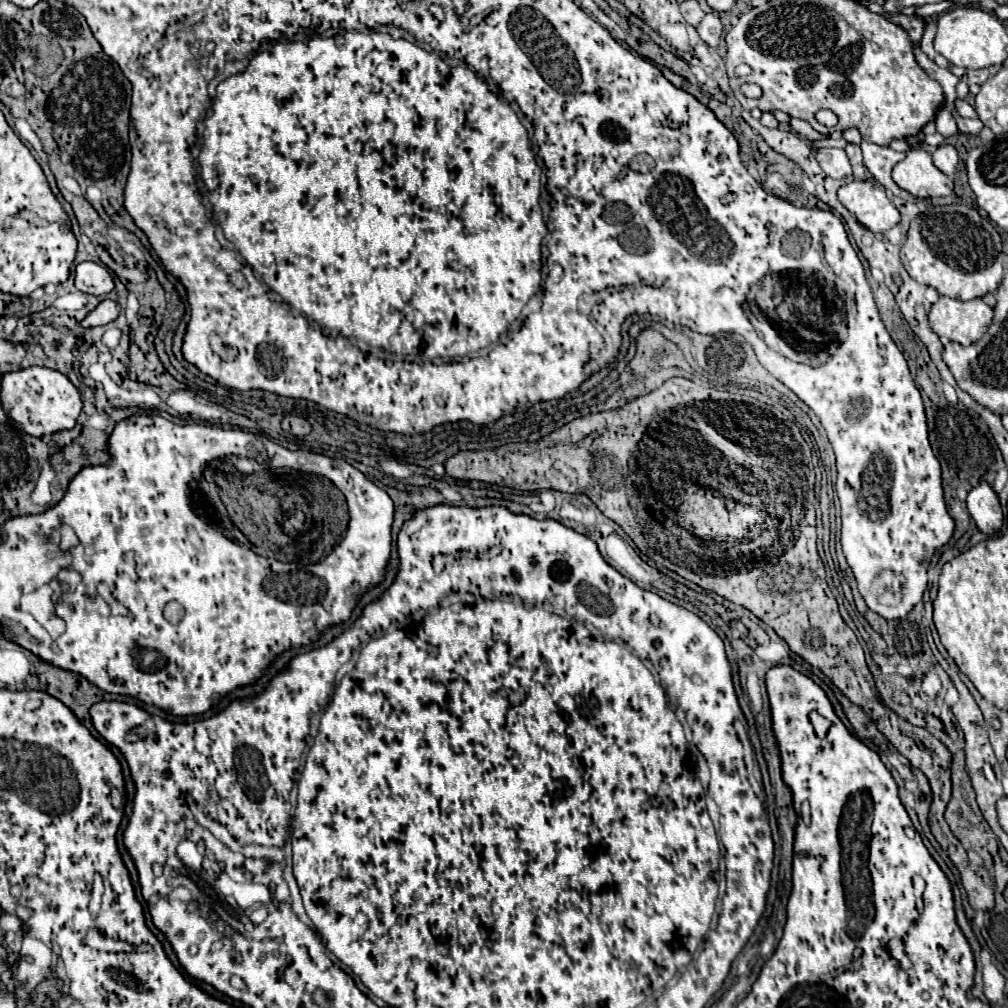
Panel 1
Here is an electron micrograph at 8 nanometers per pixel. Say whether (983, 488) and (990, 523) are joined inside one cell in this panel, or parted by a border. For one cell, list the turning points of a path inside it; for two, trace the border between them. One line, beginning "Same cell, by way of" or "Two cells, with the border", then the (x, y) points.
Same cell, by way of (984, 505)

